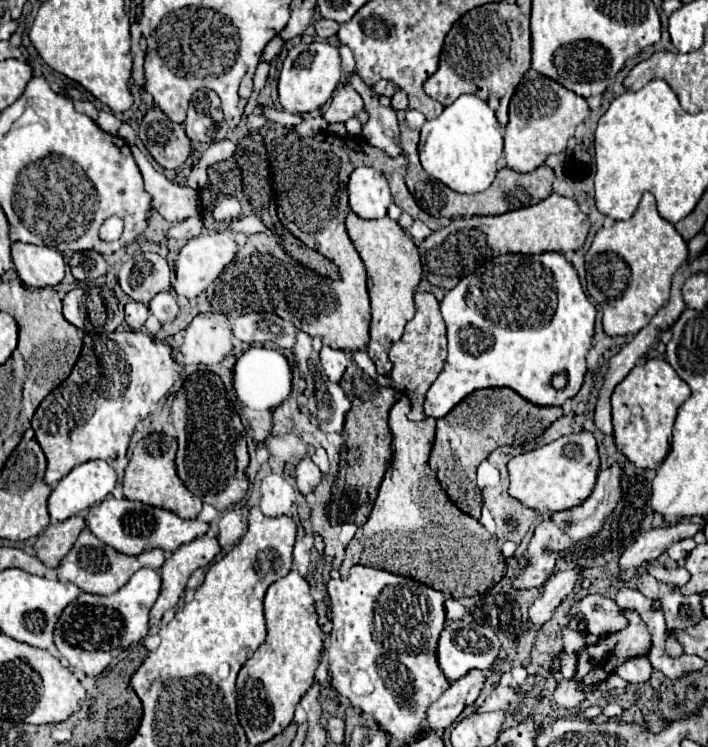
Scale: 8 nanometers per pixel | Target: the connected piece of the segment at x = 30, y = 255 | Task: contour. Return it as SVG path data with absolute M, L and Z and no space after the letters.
M13 242L11 258L15 262L15 270L19 278L29 288L55 286L65 276L63 256L53 248Z

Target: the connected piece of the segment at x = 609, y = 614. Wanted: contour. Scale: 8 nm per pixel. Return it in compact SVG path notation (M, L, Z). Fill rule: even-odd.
M589 594L579 598L571 606L569 618L575 622L585 622L585 632L595 636L615 632L627 626L627 620L623 618L619 606L603 594Z

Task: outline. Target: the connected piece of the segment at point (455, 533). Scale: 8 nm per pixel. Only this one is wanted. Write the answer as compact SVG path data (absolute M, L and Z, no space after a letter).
M401 396L399 402L389 412L389 428L393 434L393 462L385 472L385 478L379 488L379 496L375 500L369 520L357 530L353 540L347 544L345 560L339 570L341 578L345 578L353 566L361 564L361 566L373 566L377 570L389 570L391 574L401 574L405 578L413 578L421 584L433 586L435 590L451 598L483 594L505 576L505 556L501 554L497 538L491 532L487 532L487 528L479 520L461 512L449 500L435 472L429 468L427 462L429 462L433 438L435 438L435 418L411 422L407 418L409 410L411 410L409 398Z

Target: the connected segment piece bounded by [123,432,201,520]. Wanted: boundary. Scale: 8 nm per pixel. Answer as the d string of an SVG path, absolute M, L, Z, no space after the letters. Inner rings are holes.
M149 434L147 438L139 440L133 456L125 468L123 476L123 492L127 500L139 500L149 506L165 508L169 512L175 512L181 518L193 520L201 512L201 500L195 494L189 494L185 490L185 484L181 478L177 478L177 468L175 468L175 452L177 452L177 440L169 434Z

